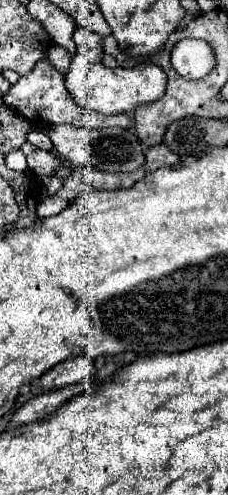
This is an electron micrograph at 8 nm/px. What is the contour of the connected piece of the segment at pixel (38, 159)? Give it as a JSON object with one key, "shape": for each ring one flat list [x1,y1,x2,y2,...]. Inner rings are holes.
{"shape":[[25,143,21,149,23,149,23,153,27,155,29,169,31,169,33,173,37,173,39,177,51,177,51,175,55,175,55,173,61,169,59,157,55,157,51,151,35,149,31,143]]}

